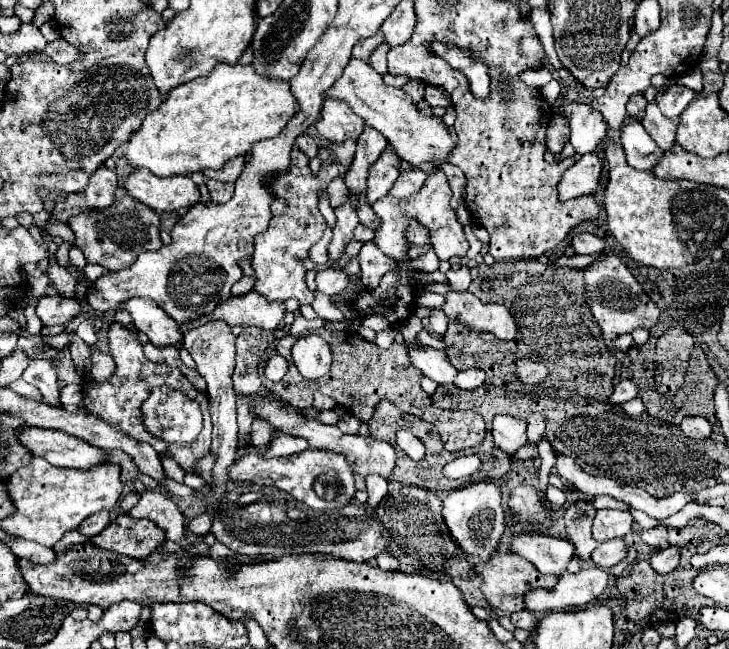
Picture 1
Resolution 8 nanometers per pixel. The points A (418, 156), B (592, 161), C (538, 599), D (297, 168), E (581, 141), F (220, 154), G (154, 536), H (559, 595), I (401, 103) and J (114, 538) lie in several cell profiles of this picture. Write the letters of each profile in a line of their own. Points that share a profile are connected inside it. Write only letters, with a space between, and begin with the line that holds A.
A I
B
C H
D
E
F
G J

